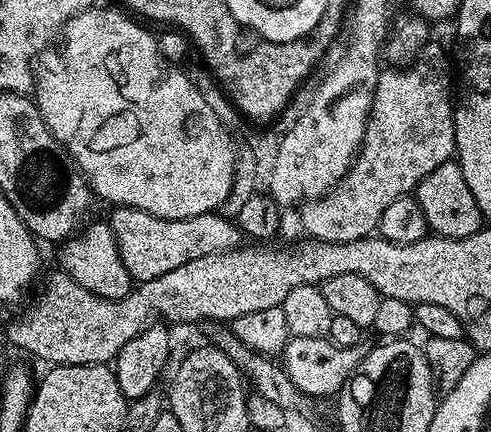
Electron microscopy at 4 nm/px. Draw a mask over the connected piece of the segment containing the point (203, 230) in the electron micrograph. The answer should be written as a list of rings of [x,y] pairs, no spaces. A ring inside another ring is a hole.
[[[131,206],[111,209],[108,221],[120,248],[120,260],[128,268],[135,283],[156,280],[188,260],[200,260],[200,256],[222,254],[239,245],[240,231],[233,221],[221,218],[221,213],[201,214],[184,220],[164,220],[143,210],[133,210]]]

